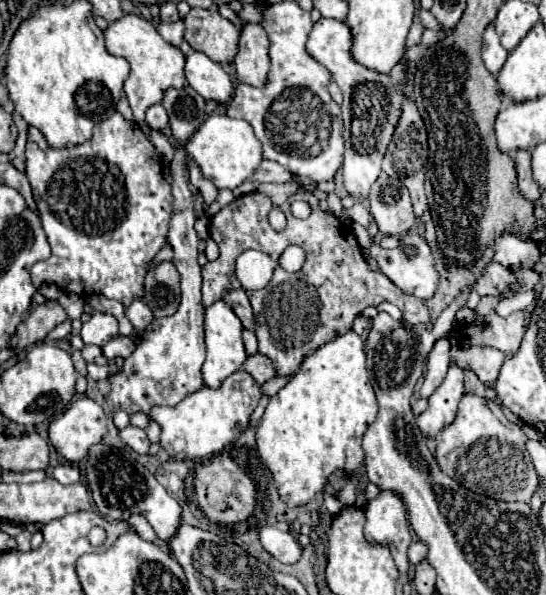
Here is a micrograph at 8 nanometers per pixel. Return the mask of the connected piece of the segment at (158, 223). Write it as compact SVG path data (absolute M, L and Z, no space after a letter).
M115 113L113 117L109 117L107 121L97 123L93 128L93 135L89 141L81 143L81 145L71 145L71 147L63 147L63 149L39 149L35 143L27 143L25 149L25 157L27 157L27 167L25 167L25 175L31 183L33 189L33 199L37 203L39 215L41 215L41 223L47 235L47 241L51 245L51 257L47 261L39 261L31 267L31 281L33 285L39 289L43 283L55 283L59 289L69 291L69 293L77 293L79 297L89 297L93 293L105 295L107 299L115 299L119 303L123 303L125 307L129 307L135 299L143 297L143 277L147 273L147 267L151 263L151 259L159 253L159 249L167 243L167 231L169 231L169 221L171 221L171 185L163 179L161 175L161 161L159 155L153 147L153 143L145 137L145 133L139 129L139 125L135 121L127 121L123 119L121 113Z

